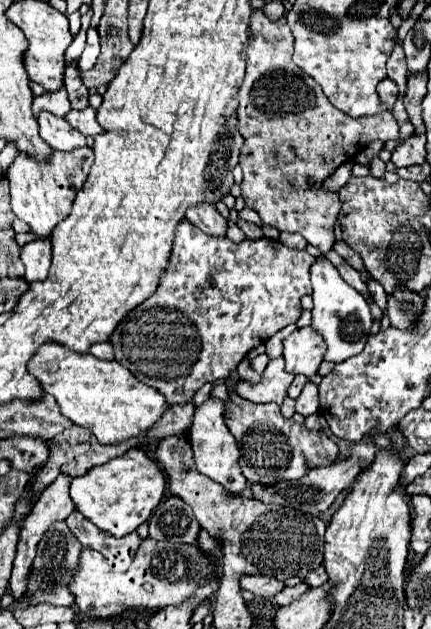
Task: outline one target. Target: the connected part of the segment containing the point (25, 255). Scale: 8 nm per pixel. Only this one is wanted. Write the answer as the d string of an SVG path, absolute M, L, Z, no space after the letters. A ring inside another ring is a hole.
M37 239L29 241L21 247L21 261L25 265L25 279L29 283L43 281L49 273L51 265L51 241L49 239Z

